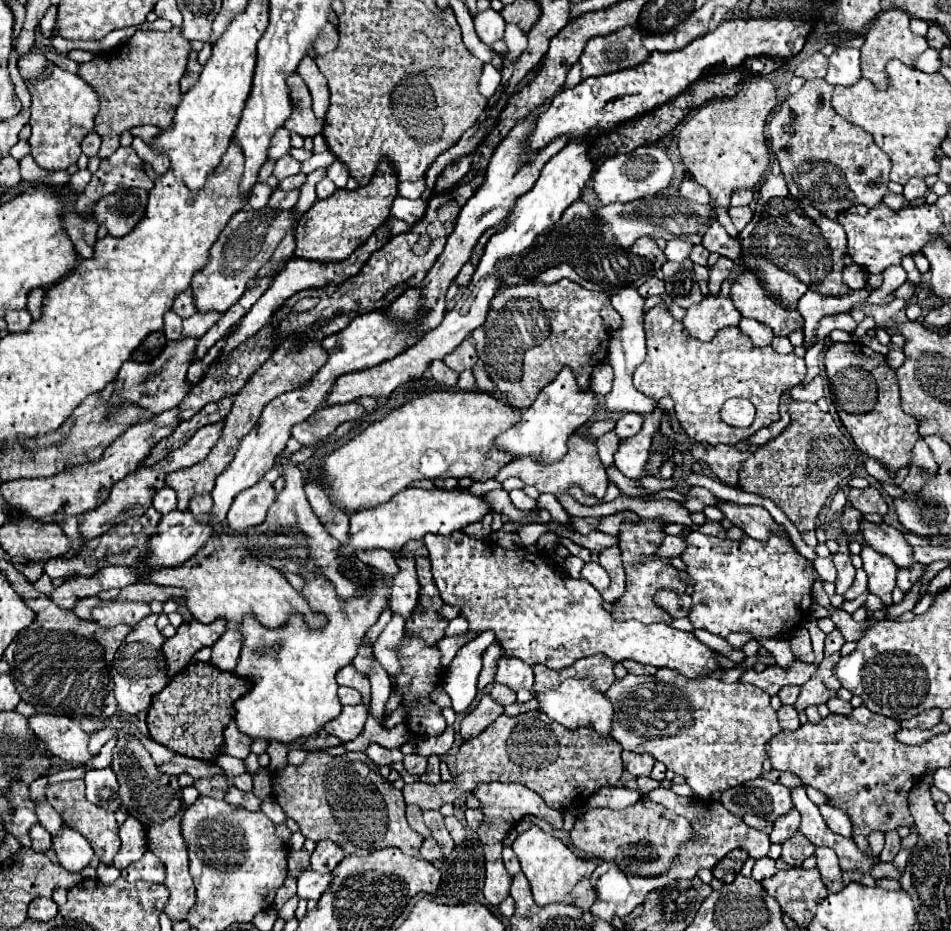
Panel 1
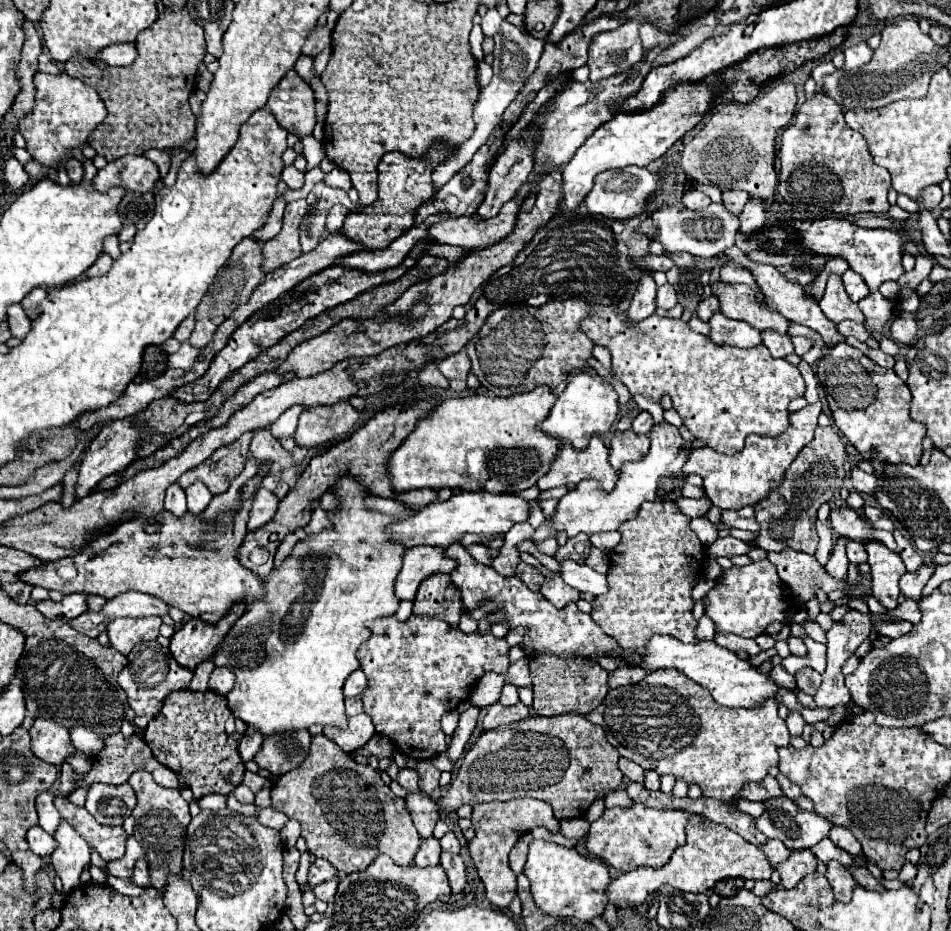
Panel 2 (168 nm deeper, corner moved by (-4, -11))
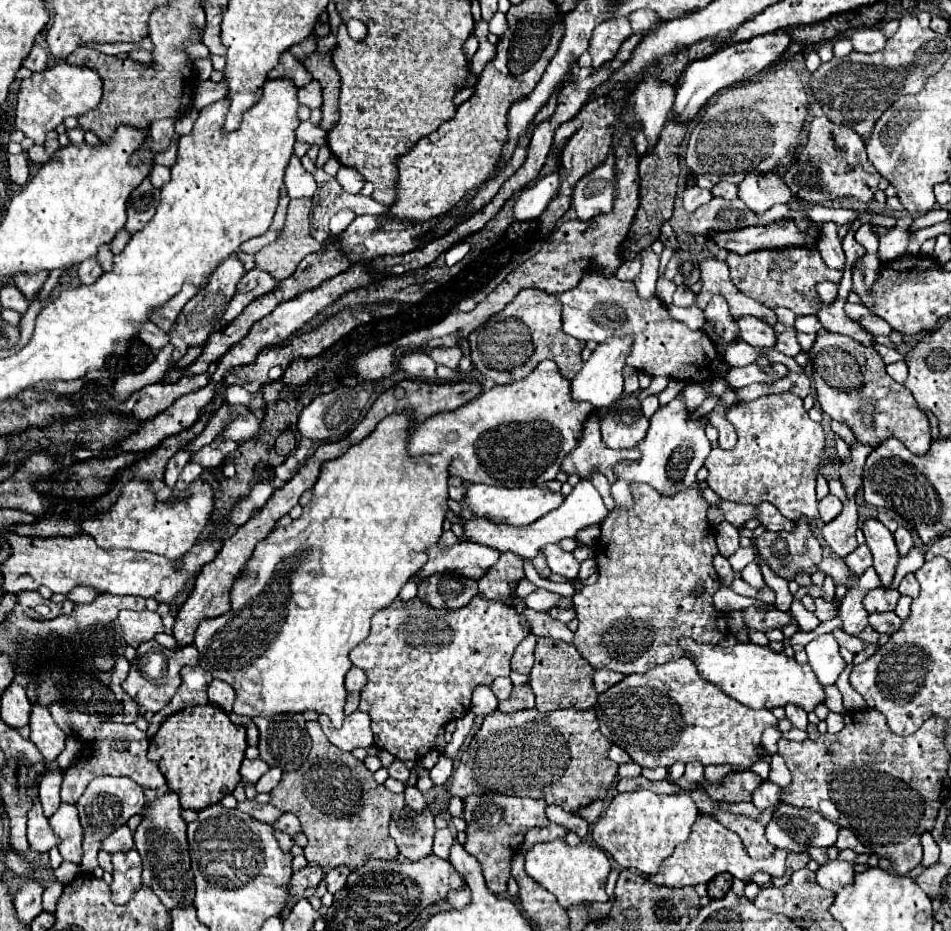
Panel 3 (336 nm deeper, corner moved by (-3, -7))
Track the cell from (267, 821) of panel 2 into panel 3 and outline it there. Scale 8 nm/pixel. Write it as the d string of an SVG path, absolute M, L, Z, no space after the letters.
M282 814L274 824L272 824L276 830L280 830L280 832L286 832L286 834L290 834L290 836L294 836L296 832L300 832L300 822L298 822L298 818L294 816L294 814Z

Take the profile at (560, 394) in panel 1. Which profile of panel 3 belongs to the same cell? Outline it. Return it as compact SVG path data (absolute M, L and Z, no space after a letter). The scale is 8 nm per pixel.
M616 338L608 340L604 344L598 344L598 348L592 352L592 356L584 362L582 370L572 378L570 382L570 396L578 402L592 404L594 412L600 414L600 410L608 410L616 400L622 396L622 368L626 366L626 356L630 352L632 340L628 338Z

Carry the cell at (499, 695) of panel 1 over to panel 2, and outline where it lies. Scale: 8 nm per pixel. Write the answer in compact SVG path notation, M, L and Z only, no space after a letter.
M507 682L507 684L503 686L503 692L501 692L499 702L501 702L503 706L513 706L513 704L517 704L517 702L519 702L517 686L513 686L513 684L509 684L509 682Z

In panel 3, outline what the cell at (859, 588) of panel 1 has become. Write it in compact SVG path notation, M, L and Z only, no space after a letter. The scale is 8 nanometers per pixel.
M816 598L814 602L816 602L816 612L814 612L814 614L816 614L822 622L824 622L824 620L832 620L832 618L836 616L838 610L834 608L832 602L826 602L826 600L822 600L822 598Z

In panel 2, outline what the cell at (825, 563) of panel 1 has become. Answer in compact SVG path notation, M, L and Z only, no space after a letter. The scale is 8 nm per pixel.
M843 536L837 538L835 548L831 552L831 558L829 558L827 566L825 566L825 570L835 578L845 578L847 576L847 566L849 566L849 560L845 556L845 544L847 542L849 542L849 538L843 538Z

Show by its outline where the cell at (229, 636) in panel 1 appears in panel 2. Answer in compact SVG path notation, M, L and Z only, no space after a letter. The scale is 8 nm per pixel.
M215 668L211 678L209 678L209 690L221 694L221 696L227 696L231 692L235 684L235 674L227 668Z

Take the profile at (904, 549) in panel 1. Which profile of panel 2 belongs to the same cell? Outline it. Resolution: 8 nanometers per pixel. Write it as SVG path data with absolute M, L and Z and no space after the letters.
M847 506L831 510L829 522L831 522L831 528L837 534L847 536L849 540L855 540L855 542L861 542L861 544L867 544L871 540L869 538L871 524L863 516L859 516L855 510L847 508Z

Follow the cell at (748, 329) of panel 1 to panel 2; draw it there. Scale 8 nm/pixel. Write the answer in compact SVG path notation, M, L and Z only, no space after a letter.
M773 330L763 332L763 346L767 346L767 350L771 352L773 358L787 358L789 354L795 354L791 338L781 336L781 334L773 332Z

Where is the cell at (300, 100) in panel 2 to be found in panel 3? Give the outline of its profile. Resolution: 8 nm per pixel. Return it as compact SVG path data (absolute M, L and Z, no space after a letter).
M284 52L284 56L280 58L280 64L270 72L268 78L270 80L288 78L294 82L294 86L306 86L312 82L312 74L290 52Z

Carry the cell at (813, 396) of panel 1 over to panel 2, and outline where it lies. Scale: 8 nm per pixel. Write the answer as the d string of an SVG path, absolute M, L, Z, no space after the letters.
M821 402L813 406L807 404L803 410L791 412L789 428L781 436L775 438L747 436L743 450L733 456L717 454L713 448L701 446L693 450L693 456L683 466L683 472L699 474L703 478L703 488L707 492L707 498L721 510L739 510L741 506L757 504L759 500L765 500L769 492L773 492L779 480L785 478L785 470L797 458L801 448L805 448L813 440L819 414L821 414Z

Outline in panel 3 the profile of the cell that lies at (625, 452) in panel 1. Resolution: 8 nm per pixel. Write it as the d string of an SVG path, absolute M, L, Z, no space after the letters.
M622 396L610 412L600 418L602 442L608 448L634 448L648 432L648 420L640 412L636 396Z

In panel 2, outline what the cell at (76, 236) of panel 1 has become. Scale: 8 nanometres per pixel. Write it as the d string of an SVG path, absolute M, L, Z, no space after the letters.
M103 254L85 274L87 276L99 276L99 274L105 274L109 268L111 268L111 256L109 254Z

